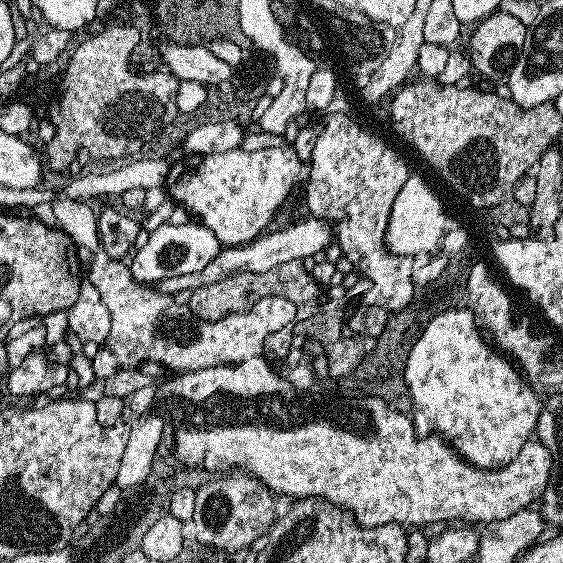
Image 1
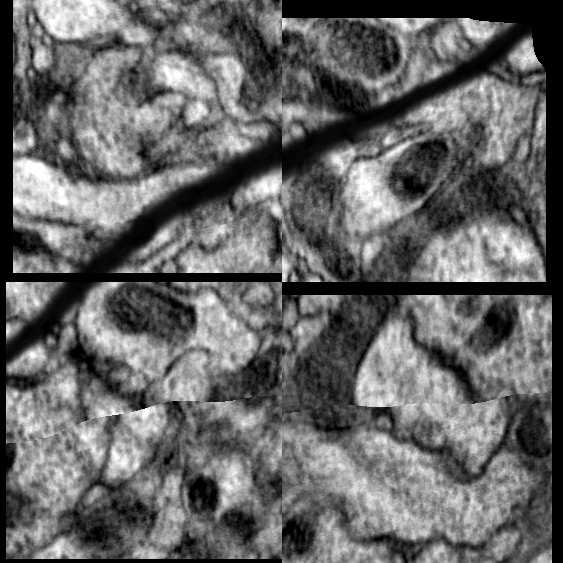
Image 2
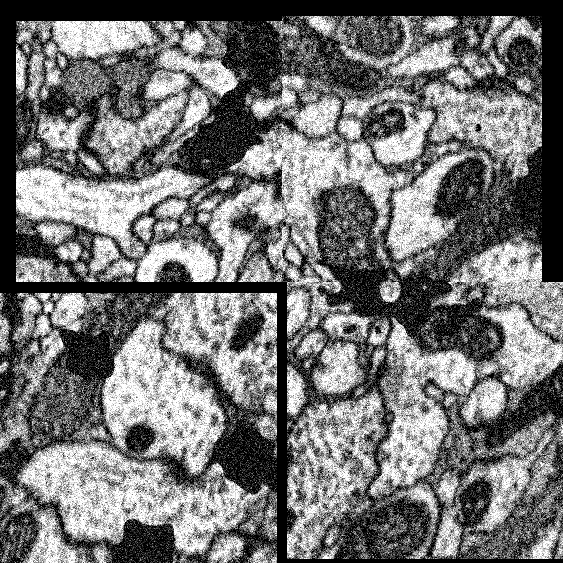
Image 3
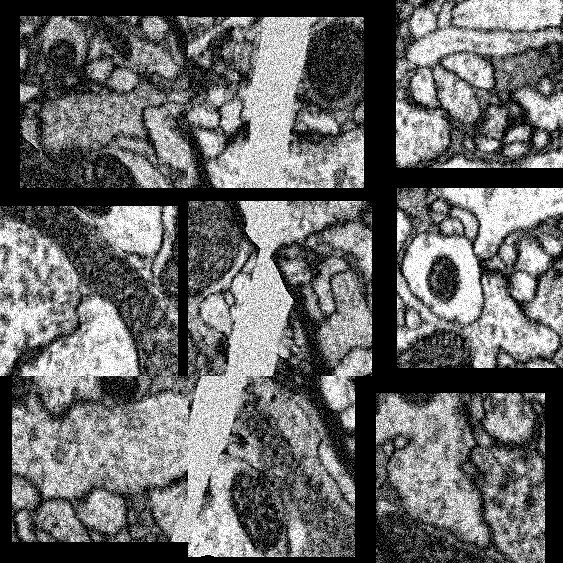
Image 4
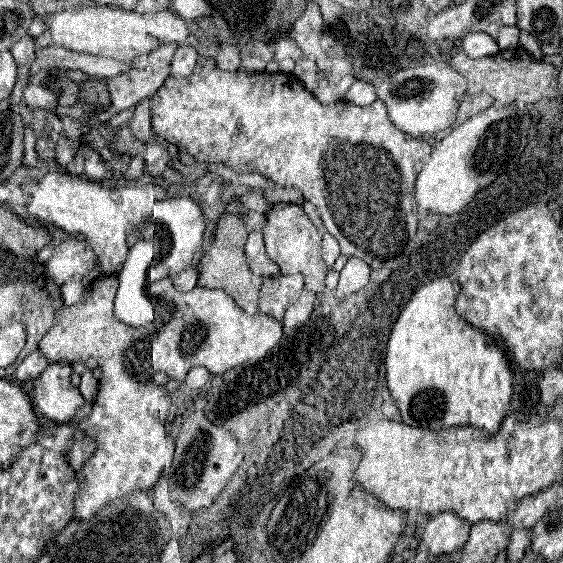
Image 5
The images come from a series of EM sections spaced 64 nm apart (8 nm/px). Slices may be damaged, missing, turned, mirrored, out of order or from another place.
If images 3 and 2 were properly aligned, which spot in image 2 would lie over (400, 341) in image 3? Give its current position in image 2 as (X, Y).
(88, 321)

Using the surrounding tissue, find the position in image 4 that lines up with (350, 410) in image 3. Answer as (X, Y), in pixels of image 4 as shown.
(501, 458)

